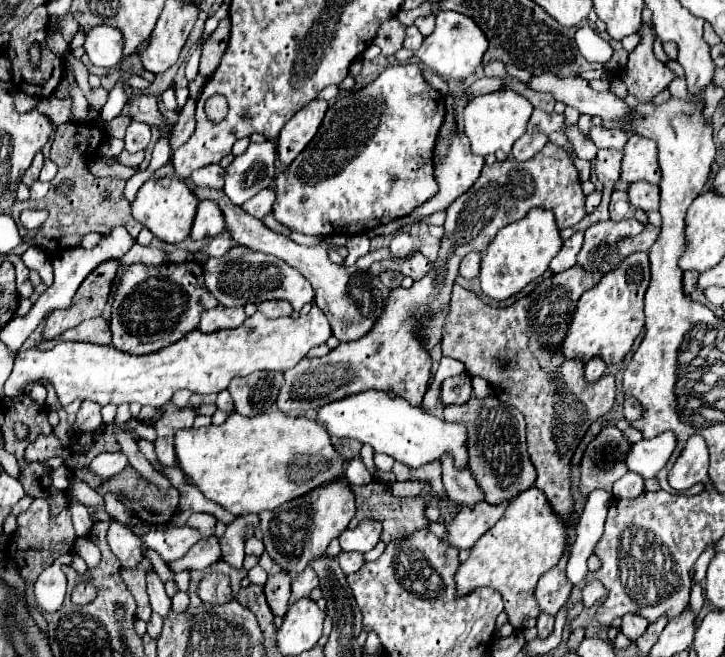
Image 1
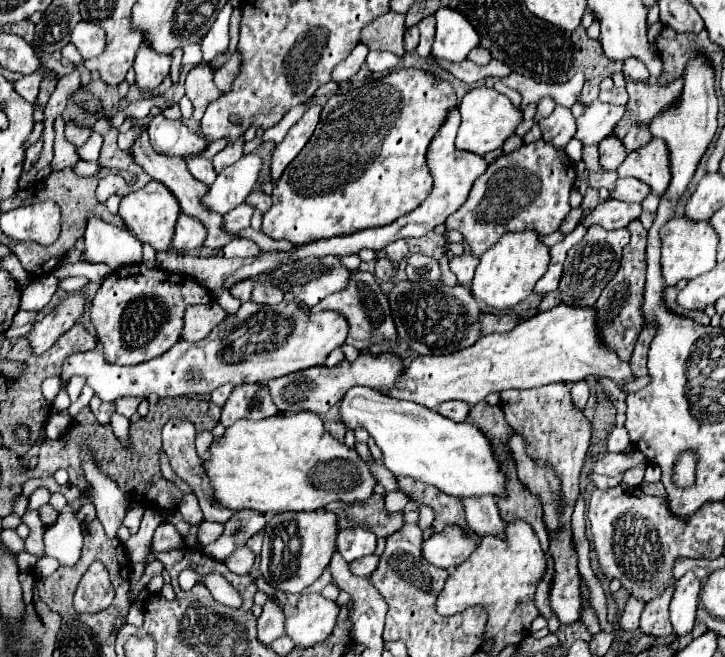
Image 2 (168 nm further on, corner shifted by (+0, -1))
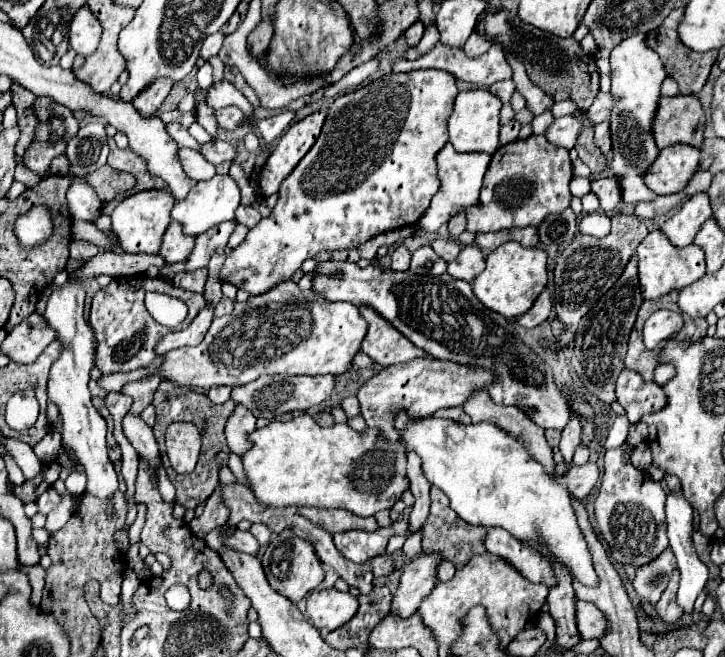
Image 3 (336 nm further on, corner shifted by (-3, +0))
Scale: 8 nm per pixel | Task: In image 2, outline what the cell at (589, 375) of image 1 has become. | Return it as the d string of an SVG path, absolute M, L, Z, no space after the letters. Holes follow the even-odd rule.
M587 380L575 382L571 388L571 398L573 398L573 404L577 404L577 408L585 408L589 400L589 382Z

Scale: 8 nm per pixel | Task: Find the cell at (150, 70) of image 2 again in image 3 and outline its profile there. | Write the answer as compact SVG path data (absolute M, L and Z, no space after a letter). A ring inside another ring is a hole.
M160 79L160 83L152 83L152 87L148 87L148 91L142 91L132 105L136 107L136 111L144 117L152 117L156 115L158 107L162 105L162 101L166 99L166 95L170 93L172 83L168 83L168 79Z

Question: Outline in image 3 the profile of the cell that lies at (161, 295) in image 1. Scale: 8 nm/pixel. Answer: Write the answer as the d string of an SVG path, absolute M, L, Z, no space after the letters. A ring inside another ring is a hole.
M138 275L138 277L118 277L112 279L110 285L102 287L94 299L92 299L92 311L90 311L90 325L94 329L96 335L96 367L106 375L106 373L120 373L120 371L134 371L138 367L146 367L150 365L156 355L154 355L154 345L168 333L172 333L172 329L158 325L150 313L146 311L144 305L144 293L146 291L154 291L154 293L164 293L176 299L182 299L188 305L188 317L182 323L182 327L188 327L192 323L192 319L200 313L200 309L206 307L206 299L198 293L190 293L190 291L182 291L176 289L170 281L164 281L160 277L146 277L146 275Z

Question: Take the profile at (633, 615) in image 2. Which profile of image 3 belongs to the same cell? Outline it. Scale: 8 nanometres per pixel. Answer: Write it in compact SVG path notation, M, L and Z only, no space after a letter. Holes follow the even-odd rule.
M670 549L660 553L648 565L638 567L634 583L632 583L638 597L646 599L650 603L658 603L658 599L664 593L664 587L666 587L674 569L676 569L676 559L674 559Z

